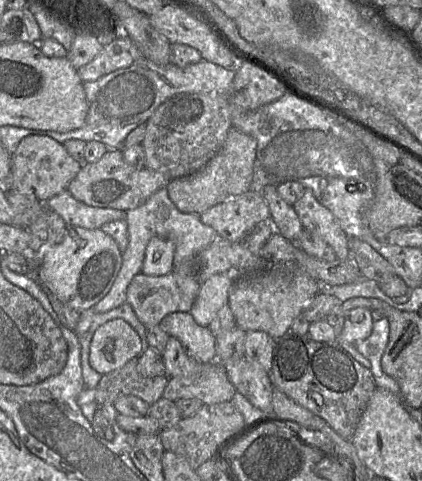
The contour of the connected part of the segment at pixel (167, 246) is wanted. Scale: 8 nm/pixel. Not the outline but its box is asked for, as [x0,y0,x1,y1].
[141,237,174,276]

